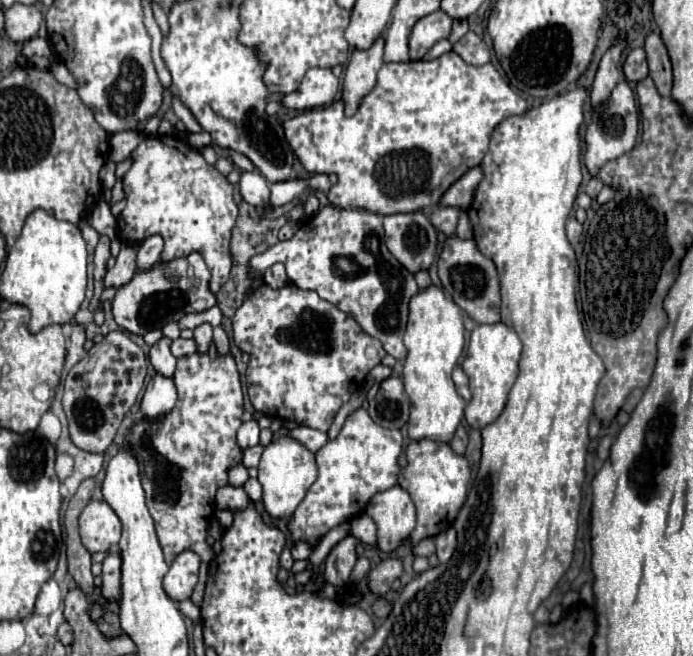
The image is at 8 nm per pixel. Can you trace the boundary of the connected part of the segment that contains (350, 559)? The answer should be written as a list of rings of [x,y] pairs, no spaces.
[[[345,537],[341,543],[337,543],[331,553],[325,559],[325,571],[323,571],[323,579],[331,585],[345,585],[349,581],[349,575],[353,571],[353,565],[357,561],[355,555],[355,537]]]

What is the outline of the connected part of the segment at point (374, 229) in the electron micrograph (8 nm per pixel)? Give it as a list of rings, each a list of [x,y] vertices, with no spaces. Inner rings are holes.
[[[323,207],[315,217],[305,221],[299,231],[265,253],[251,259],[251,275],[261,275],[265,269],[269,269],[275,263],[283,263],[287,269],[287,277],[299,287],[299,289],[313,289],[319,293],[321,299],[333,303],[341,311],[349,313],[365,333],[379,339],[383,343],[383,349],[393,355],[395,359],[405,359],[407,349],[403,345],[403,333],[407,325],[407,305],[409,299],[419,291],[415,277],[395,261],[395,257],[389,253],[383,237],[383,219],[377,213],[371,211],[359,211],[359,209],[341,209],[341,207]]]

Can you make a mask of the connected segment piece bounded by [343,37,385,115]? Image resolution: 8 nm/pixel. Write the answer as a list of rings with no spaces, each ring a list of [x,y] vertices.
[[[379,37],[371,49],[353,51],[343,77],[343,103],[347,115],[353,115],[363,97],[369,95],[377,85],[377,71],[383,65],[383,45],[385,41]]]

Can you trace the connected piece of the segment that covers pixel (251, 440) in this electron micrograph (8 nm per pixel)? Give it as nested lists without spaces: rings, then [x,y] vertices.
[[[255,419],[241,425],[241,429],[237,431],[237,443],[241,449],[255,447],[259,443],[259,425]]]

